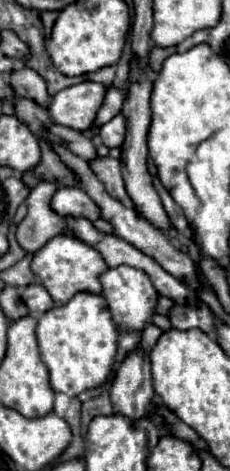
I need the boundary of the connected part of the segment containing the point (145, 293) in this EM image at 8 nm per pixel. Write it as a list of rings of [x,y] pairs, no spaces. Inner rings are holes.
[[[118,265],[112,269],[106,269],[100,275],[100,283],[102,283],[102,295],[108,301],[108,309],[112,313],[114,323],[118,325],[120,331],[132,333],[132,331],[144,331],[154,315],[154,307],[158,303],[158,291],[152,285],[150,277],[136,267],[130,265]]]

